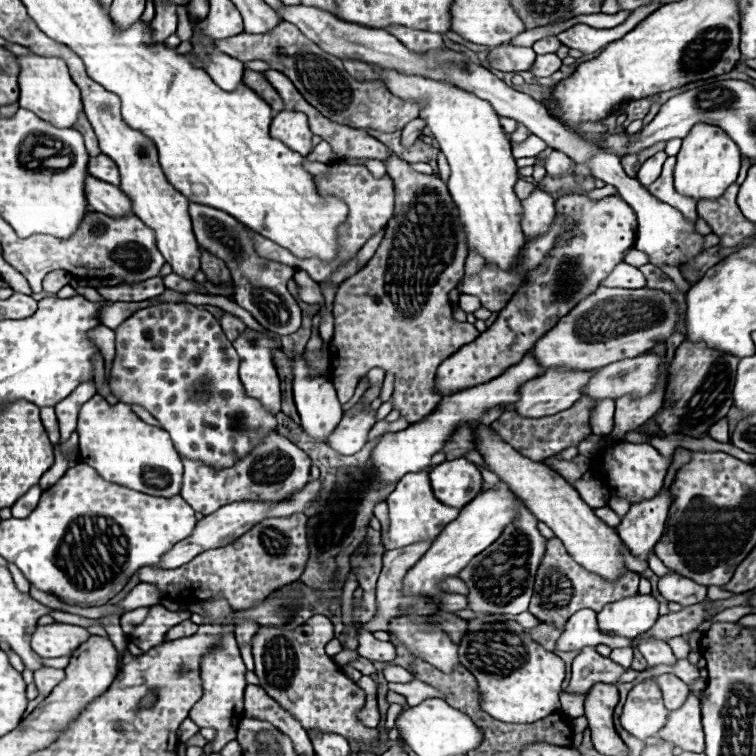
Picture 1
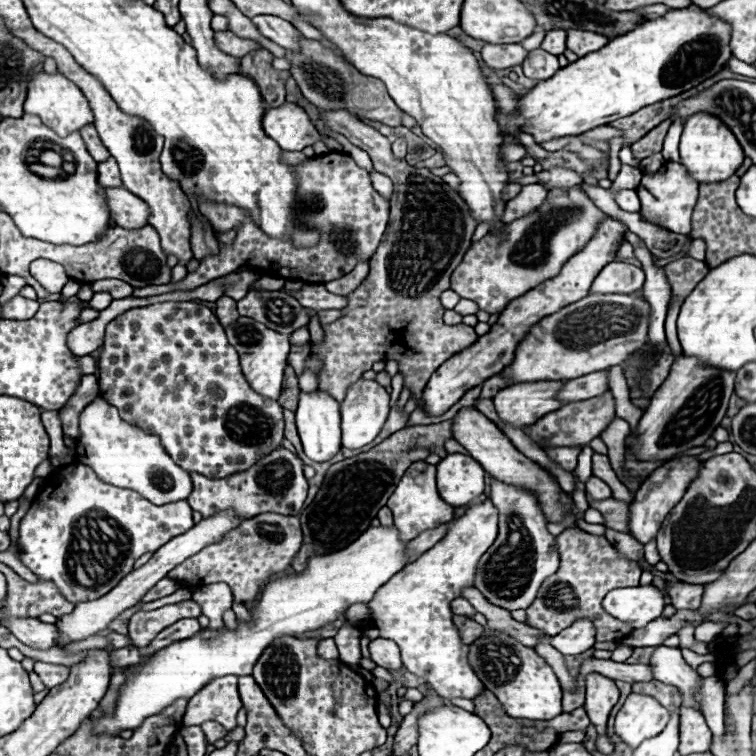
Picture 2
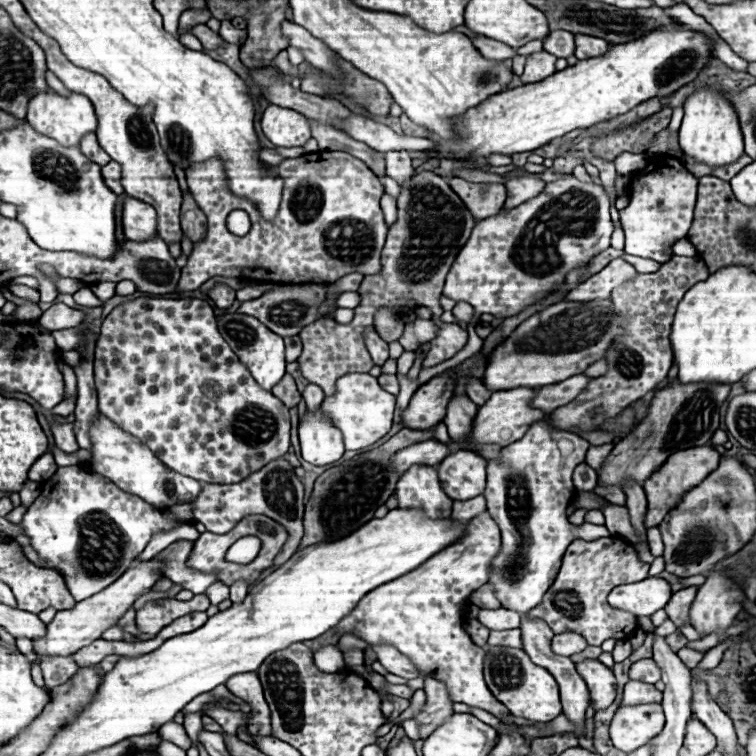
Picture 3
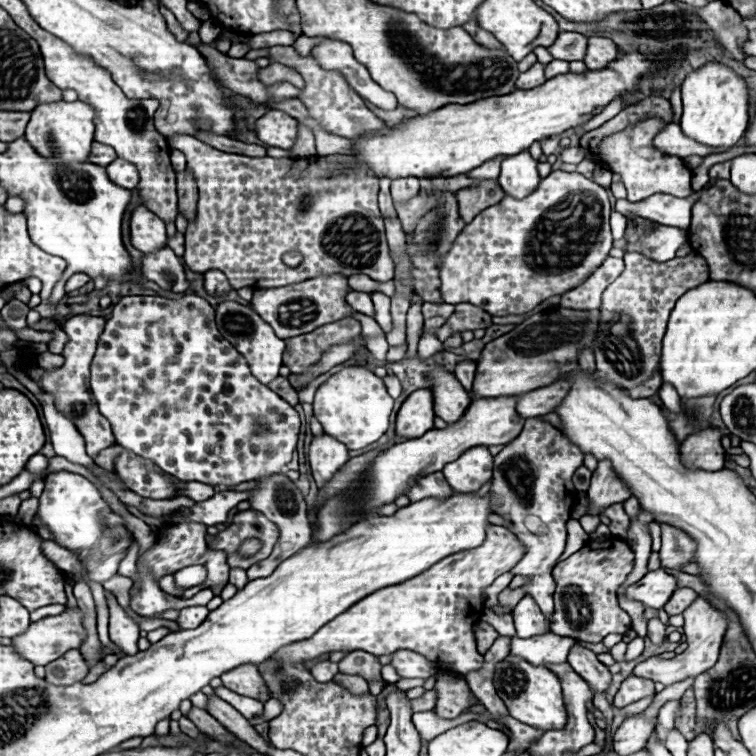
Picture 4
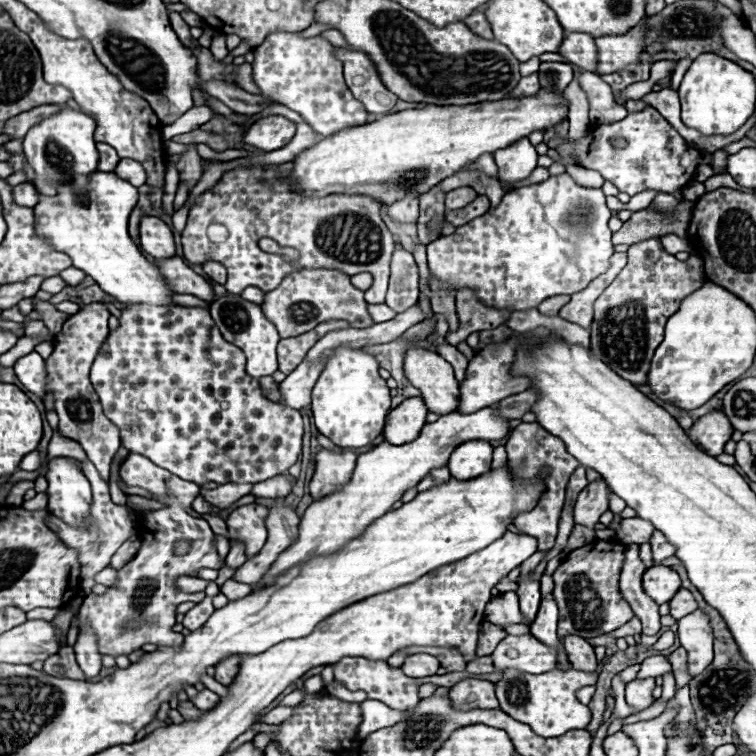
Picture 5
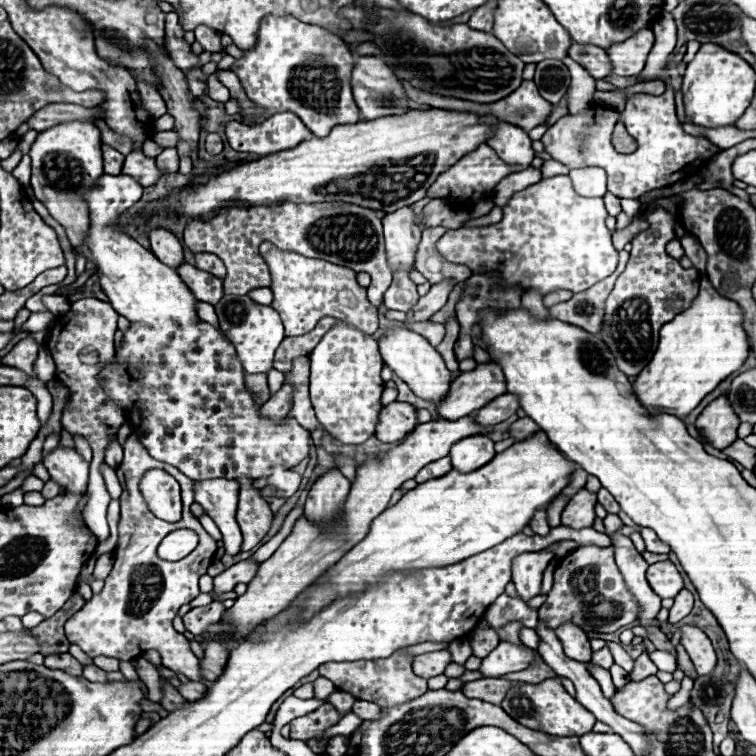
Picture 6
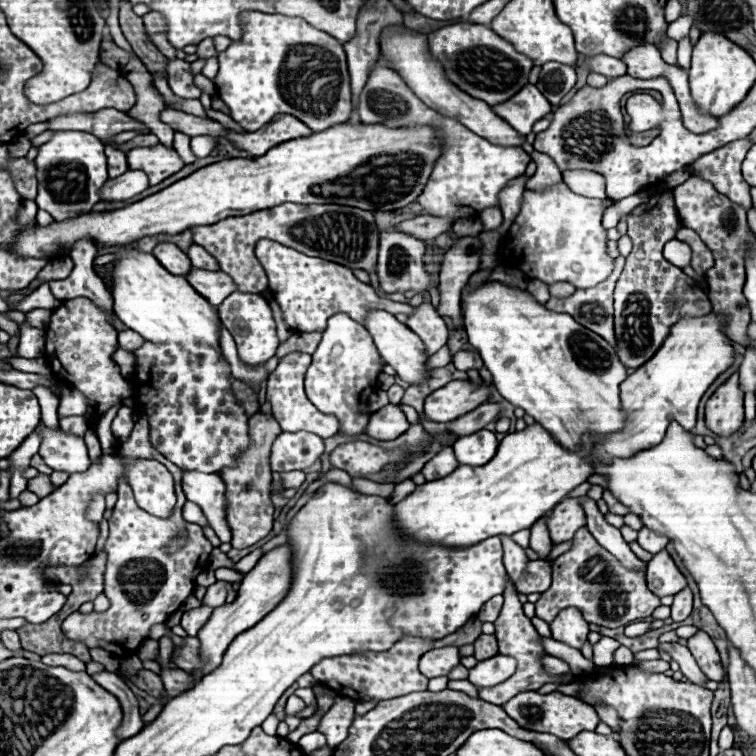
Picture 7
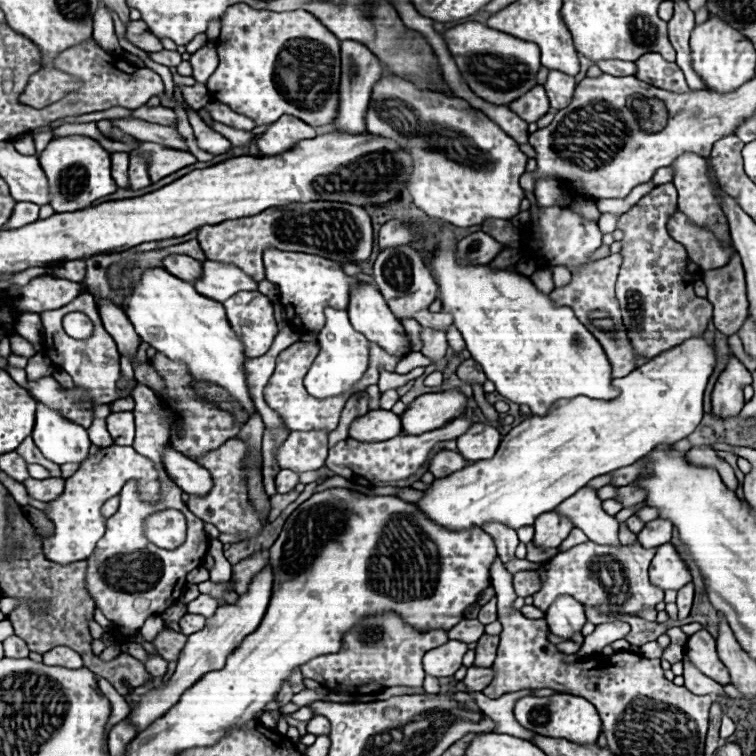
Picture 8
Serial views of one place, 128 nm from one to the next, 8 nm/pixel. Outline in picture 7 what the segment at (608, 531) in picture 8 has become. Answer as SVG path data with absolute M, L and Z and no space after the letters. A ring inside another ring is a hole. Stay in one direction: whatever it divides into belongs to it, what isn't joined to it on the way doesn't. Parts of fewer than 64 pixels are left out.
M586 498L582 502L582 508L586 512L586 528L600 542L600 546L604 546L608 552L612 552L620 560L620 564L624 564L624 568L644 570L646 562L642 562L640 558L636 558L636 554L630 550L628 542L624 542L620 530L614 528L614 526L610 526L604 520L604 514L598 512L596 502L590 500L590 498Z

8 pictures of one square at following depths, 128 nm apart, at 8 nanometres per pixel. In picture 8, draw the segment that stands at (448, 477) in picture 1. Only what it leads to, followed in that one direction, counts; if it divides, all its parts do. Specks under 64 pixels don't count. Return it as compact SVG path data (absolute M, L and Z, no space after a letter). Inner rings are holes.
M472 424L464 436L456 438L458 452L470 462L490 460L496 454L500 440L500 432L486 424Z

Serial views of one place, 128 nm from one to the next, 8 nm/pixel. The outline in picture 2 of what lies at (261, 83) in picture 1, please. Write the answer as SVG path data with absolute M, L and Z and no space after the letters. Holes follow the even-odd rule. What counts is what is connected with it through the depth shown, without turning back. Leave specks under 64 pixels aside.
M268 50L250 52L244 58L240 58L240 72L250 76L258 84L260 94L262 94L264 102L268 104L268 108L278 108L286 102L284 100L284 96L286 96L284 82L286 82L286 78L290 78L290 72L274 70L272 60L274 60L274 56Z

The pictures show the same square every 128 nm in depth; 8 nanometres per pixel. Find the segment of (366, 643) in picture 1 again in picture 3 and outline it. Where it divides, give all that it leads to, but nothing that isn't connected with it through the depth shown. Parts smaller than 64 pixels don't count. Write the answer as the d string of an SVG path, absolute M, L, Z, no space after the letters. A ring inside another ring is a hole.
M380 644L380 646L372 646L372 650L376 652L378 656L378 662L390 672L390 674L396 674L396 676L402 676L406 680L412 680L412 678L418 678L418 670L416 666L404 656L400 654L396 648L388 646L388 644Z

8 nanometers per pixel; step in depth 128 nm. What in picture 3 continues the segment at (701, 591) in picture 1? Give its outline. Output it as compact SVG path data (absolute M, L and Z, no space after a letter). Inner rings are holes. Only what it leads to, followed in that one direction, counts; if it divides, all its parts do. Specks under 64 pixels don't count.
M690 586L690 588L684 588L684 590L678 590L676 594L672 594L670 602L666 604L666 612L668 612L668 618L676 624L676 630L680 632L682 624L690 624L690 606L692 606L692 600L696 598L696 592L698 592L698 586Z

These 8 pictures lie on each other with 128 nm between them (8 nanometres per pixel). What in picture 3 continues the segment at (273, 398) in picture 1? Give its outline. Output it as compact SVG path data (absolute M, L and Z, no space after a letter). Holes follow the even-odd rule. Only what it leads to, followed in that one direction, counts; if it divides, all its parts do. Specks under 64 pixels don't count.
M226 312L218 316L218 330L224 336L224 340L232 346L232 350L238 354L240 362L250 370L252 378L260 384L260 388L272 390L282 380L282 376L286 374L286 348L282 336L276 336L272 330L264 328L264 324L254 320L254 316L238 312Z

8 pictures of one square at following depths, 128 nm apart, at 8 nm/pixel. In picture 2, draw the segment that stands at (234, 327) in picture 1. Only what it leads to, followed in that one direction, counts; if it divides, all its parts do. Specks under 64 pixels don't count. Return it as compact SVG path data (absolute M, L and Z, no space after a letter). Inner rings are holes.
M222 296L222 298L218 298L218 308L216 308L216 316L218 316L218 320L220 320L220 324L222 326L228 326L228 324L232 324L240 314L236 312L236 300L232 300L232 298L228 298L228 296Z

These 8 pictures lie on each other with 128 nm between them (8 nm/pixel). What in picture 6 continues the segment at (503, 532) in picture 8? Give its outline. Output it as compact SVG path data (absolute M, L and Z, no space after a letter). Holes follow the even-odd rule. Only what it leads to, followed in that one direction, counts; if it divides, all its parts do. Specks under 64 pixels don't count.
M546 548L542 552L524 552L514 558L512 564L512 580L516 584L516 592L524 602L530 602L540 594L540 576L548 562L554 558L554 548Z

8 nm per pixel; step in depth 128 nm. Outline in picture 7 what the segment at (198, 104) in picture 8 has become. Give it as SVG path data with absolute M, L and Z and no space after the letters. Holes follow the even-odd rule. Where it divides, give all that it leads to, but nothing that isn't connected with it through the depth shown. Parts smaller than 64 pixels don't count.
M168 60L168 82L174 94L180 98L200 98L200 90L194 86L194 74L190 72L190 62Z

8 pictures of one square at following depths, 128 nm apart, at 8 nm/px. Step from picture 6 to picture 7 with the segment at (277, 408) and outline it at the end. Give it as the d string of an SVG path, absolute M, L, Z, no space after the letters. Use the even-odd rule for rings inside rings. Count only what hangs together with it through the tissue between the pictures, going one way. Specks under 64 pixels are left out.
M256 412L250 416L250 448L244 450L236 458L234 468L224 468L218 474L226 482L226 492L228 492L228 524L232 528L232 548L242 550L258 540L262 540L270 530L274 522L274 506L270 502L270 482L272 482L272 470L268 466L268 456L270 456L270 444L272 440L282 432L280 424L272 414Z

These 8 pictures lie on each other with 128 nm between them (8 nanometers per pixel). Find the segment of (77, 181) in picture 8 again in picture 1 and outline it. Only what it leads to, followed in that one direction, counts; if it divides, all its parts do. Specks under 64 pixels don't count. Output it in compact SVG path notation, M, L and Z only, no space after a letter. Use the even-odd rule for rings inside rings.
M30 52L24 56L16 56L16 62L20 66L18 74L20 108L32 110L36 116L44 118L46 122L58 128L72 128L72 124L78 118L78 112L82 110L82 100L80 100L80 90L72 82L64 60L60 60L58 56L36 56Z

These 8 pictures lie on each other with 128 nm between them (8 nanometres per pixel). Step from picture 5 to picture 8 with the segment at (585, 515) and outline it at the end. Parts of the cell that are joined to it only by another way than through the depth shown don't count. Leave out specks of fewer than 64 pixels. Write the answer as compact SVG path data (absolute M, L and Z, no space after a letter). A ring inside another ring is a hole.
M556 510L540 516L534 524L534 544L542 548L558 548L574 528L570 520L564 520L564 516L556 516Z

